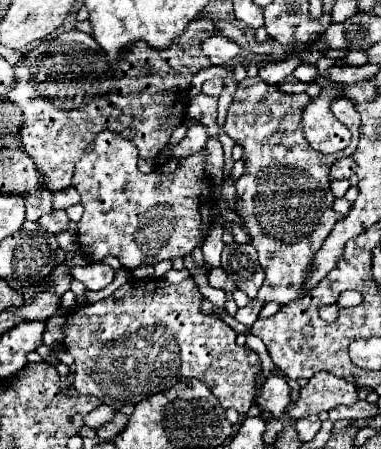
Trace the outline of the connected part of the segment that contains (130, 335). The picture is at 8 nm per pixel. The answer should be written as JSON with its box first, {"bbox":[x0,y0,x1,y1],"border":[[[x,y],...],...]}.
{"bbox":[61,276,259,416],"border":[[[189,276],[181,284],[169,284],[165,278],[151,278],[151,282],[133,280],[133,284],[123,284],[105,300],[77,306],[75,314],[71,314],[67,324],[61,328],[65,334],[63,348],[75,358],[77,392],[97,396],[113,410],[121,410],[125,404],[137,404],[175,386],[179,378],[197,378],[207,384],[223,408],[235,408],[241,416],[245,416],[255,394],[259,356],[247,346],[237,346],[235,332],[223,324],[217,314],[201,312],[201,302],[203,294],[199,292],[195,278]]]}

